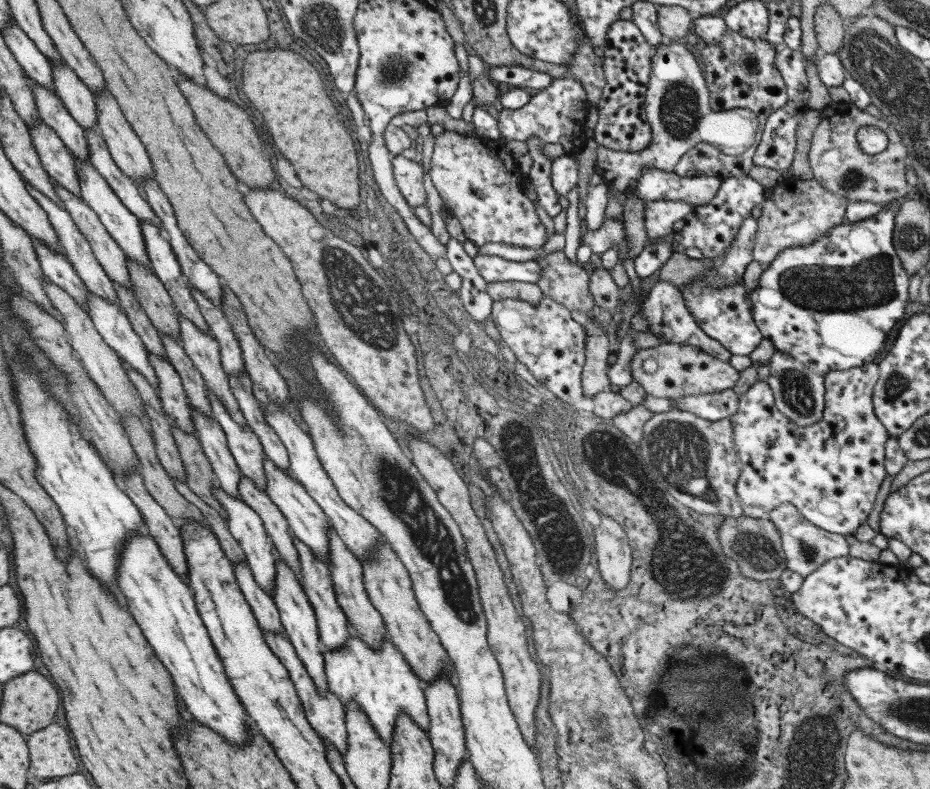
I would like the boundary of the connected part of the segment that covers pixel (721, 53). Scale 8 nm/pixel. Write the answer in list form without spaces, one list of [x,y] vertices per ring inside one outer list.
[[[730,29],[722,35],[720,43],[708,45],[701,51],[700,66],[707,82],[709,106],[713,112],[731,109],[750,110],[763,130],[767,118],[790,99],[782,74],[775,68],[776,48],[764,39],[748,39]]]

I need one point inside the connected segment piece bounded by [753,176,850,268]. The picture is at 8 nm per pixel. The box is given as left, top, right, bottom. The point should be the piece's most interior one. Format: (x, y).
(796, 212)

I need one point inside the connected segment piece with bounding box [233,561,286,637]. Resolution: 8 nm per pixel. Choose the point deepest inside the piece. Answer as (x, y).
(262, 604)

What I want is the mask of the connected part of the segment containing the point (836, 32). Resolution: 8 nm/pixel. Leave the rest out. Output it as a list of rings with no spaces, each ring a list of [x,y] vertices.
[[[820,3],[815,10],[814,24],[821,53],[837,53],[842,48],[846,25],[840,13],[830,3]]]

